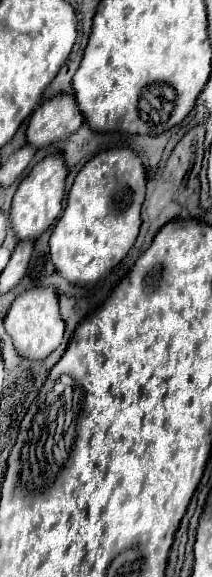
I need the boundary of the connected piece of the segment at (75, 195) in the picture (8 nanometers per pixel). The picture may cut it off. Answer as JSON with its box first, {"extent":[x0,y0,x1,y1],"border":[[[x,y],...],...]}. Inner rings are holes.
{"extent":[50,148,146,286],"border":[[[112,148],[88,160],[74,178],[66,210],[50,236],[50,258],[58,274],[80,286],[104,278],[128,254],[138,236],[144,194],[146,170],[134,150]],[[88,220],[96,224],[88,224]]]}

